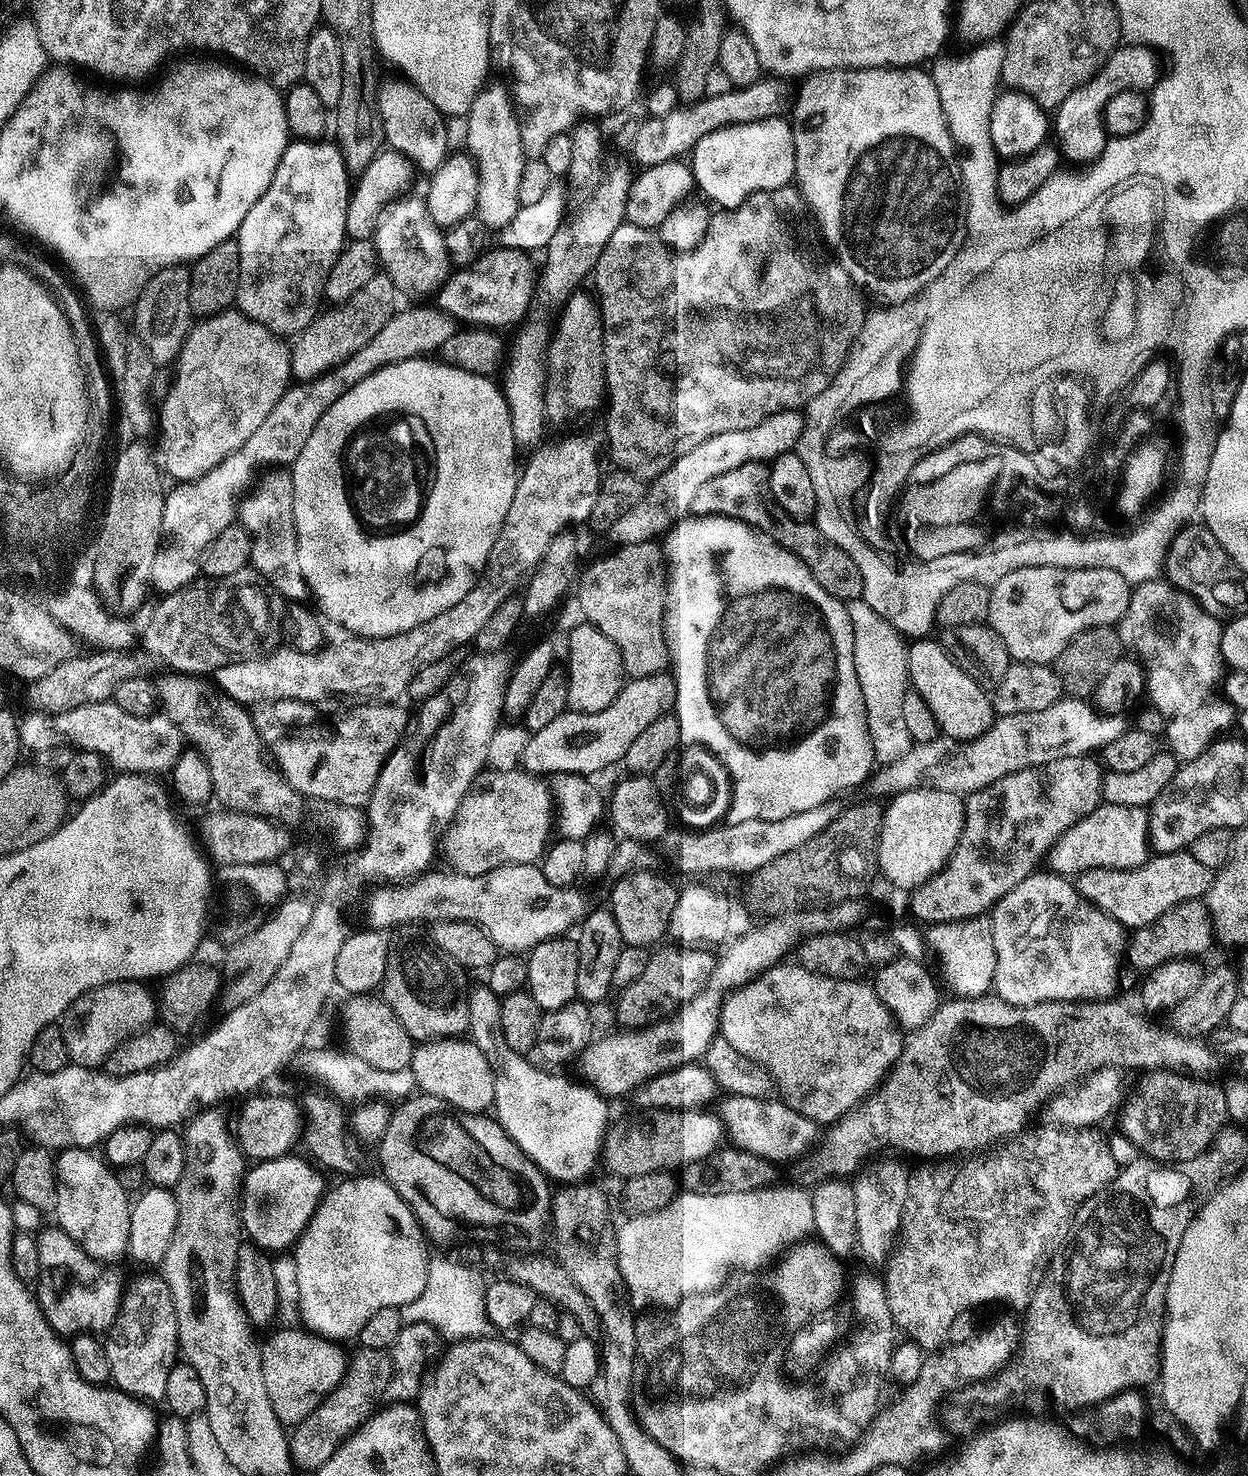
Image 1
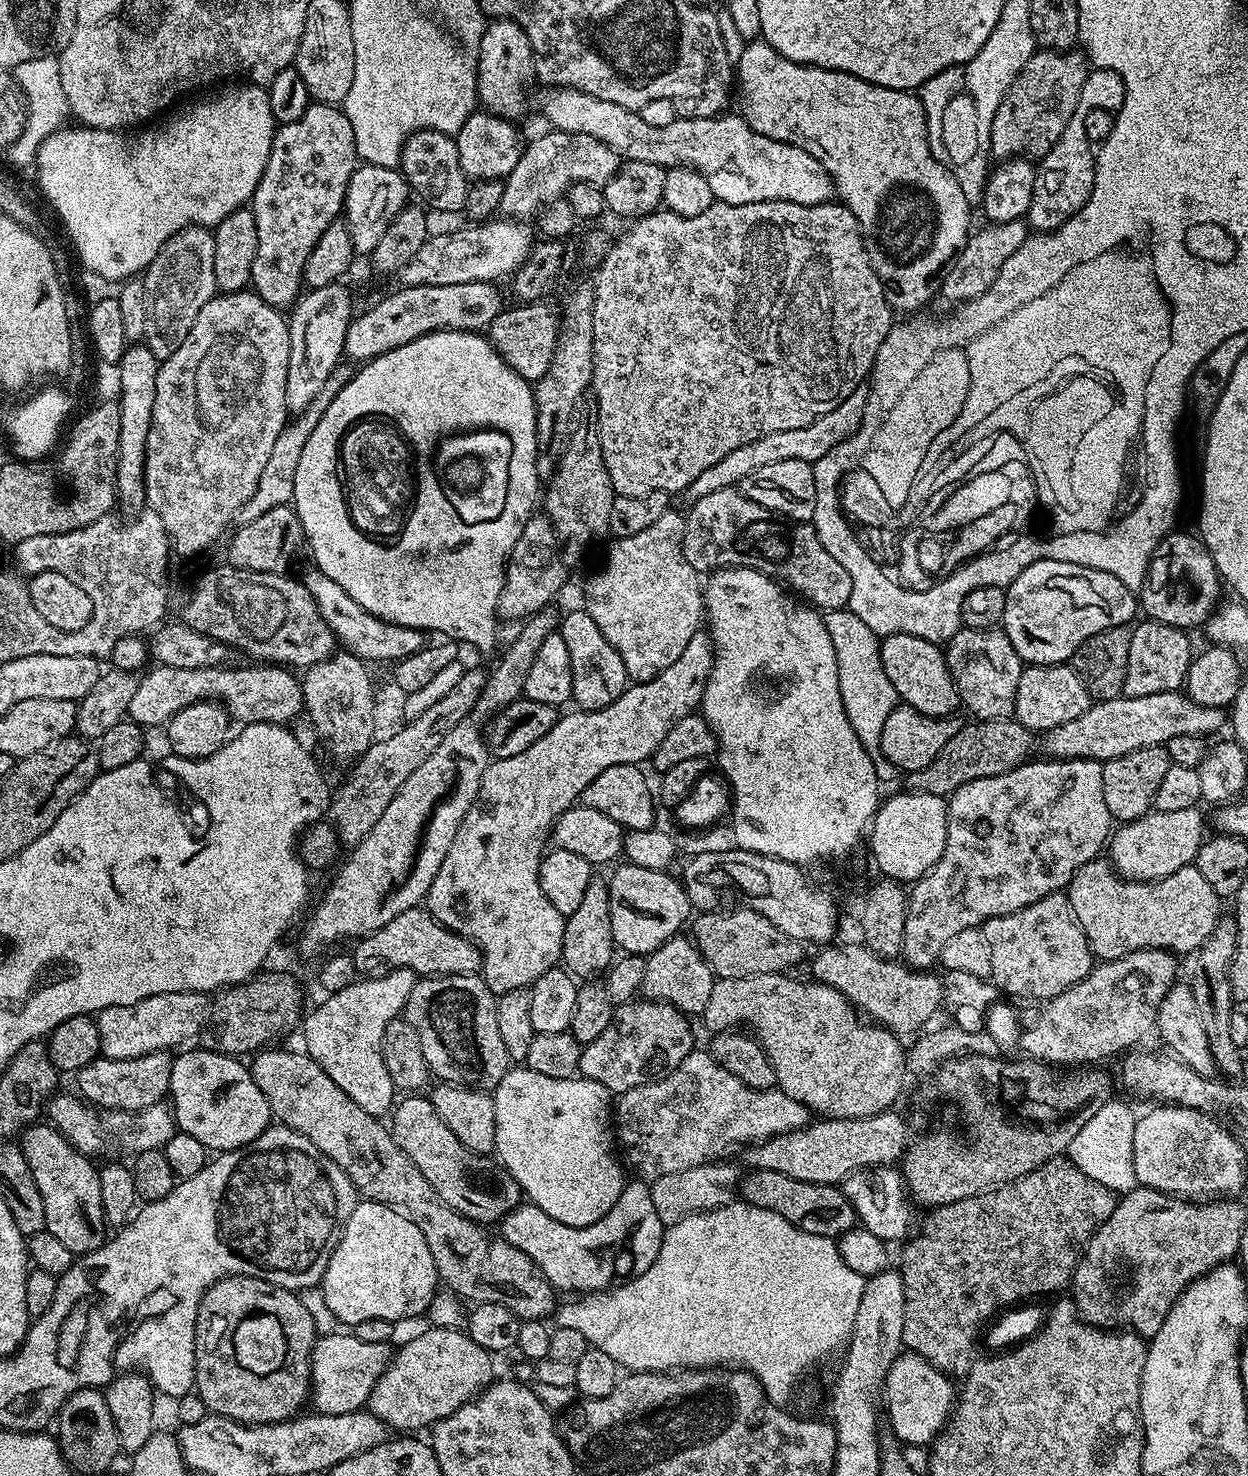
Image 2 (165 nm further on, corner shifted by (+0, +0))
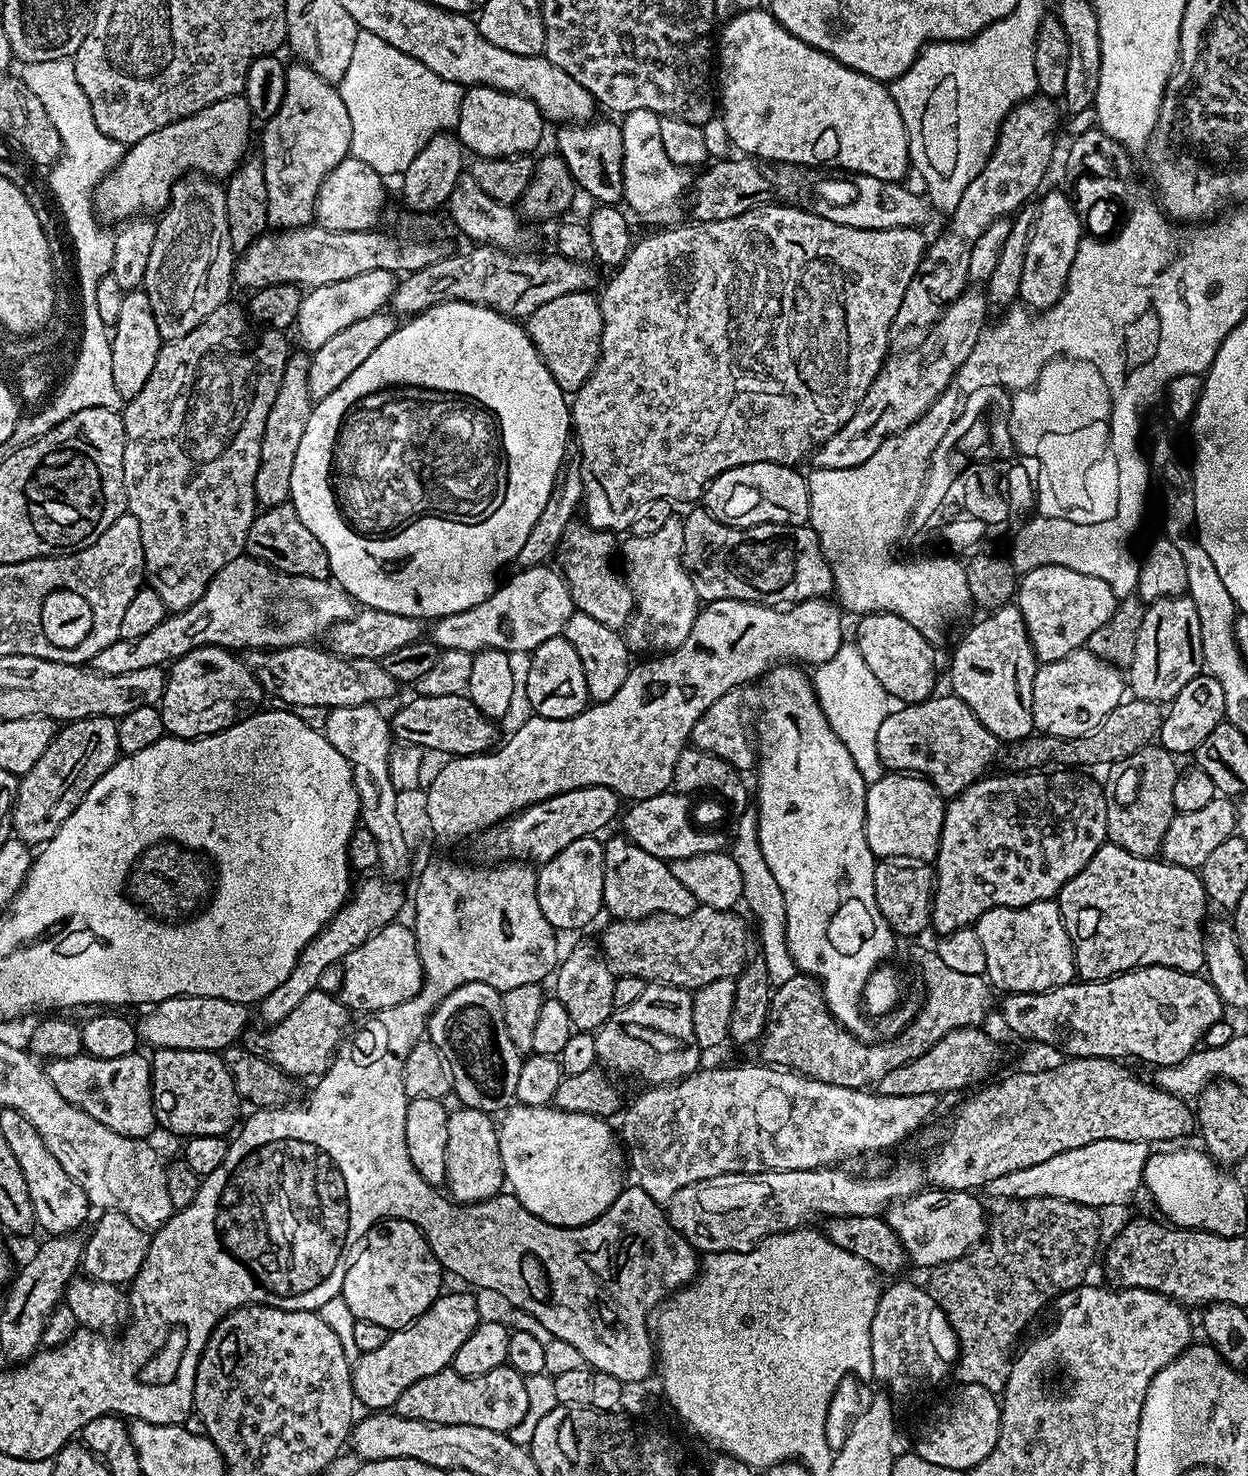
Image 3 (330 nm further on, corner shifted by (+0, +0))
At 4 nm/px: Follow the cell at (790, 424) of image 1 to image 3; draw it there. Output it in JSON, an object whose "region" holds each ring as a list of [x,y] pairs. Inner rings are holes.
{"region":[[[966,290],[945,308],[939,320],[923,333],[924,341],[917,348],[885,359],[850,422],[846,422],[812,453],[810,464],[813,469],[838,470],[839,467],[862,466],[862,462],[882,446],[882,442],[903,434],[911,424],[918,422],[918,418],[922,418],[922,414],[926,414],[926,410],[930,410],[932,403],[943,394],[946,386],[950,386],[954,374],[976,348],[986,327],[990,311],[987,295],[983,291],[972,291]]]}

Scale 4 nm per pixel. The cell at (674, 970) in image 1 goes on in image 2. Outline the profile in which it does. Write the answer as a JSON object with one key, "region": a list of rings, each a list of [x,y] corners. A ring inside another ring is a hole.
{"region":[[[637,998],[621,1004],[613,1011],[610,1026],[606,1026],[606,1030],[602,1030],[602,1034],[598,1034],[594,1042],[583,1045],[579,1075],[586,1080],[602,1082],[602,1086],[606,1086],[613,1094],[661,1080],[663,1076],[669,1076],[674,1070],[678,1070],[678,1066],[694,1051],[692,1024],[693,1021],[672,1004],[661,1004],[658,1000]]]}

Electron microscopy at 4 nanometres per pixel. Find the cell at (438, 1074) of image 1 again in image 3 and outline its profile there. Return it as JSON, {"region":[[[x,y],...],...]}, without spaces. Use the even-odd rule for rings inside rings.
{"region":[[[453,1107],[446,1122],[447,1195],[457,1204],[477,1204],[492,1196],[501,1195],[505,1184],[497,1121],[482,1110]]]}

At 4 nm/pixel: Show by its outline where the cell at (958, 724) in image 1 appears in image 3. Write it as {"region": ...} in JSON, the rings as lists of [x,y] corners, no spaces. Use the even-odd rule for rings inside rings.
{"region":[[[869,612],[859,617],[860,629],[856,632],[854,643],[860,648],[862,656],[878,680],[885,686],[888,695],[904,704],[917,704],[929,700],[936,688],[936,652],[932,649],[933,641],[918,631],[906,618],[898,618],[892,612]]]}

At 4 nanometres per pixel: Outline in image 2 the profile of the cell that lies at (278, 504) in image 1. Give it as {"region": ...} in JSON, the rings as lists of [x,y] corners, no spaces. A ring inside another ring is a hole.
{"region":[[[315,566],[309,568],[309,572],[303,574],[302,581],[313,595],[314,602],[317,603],[317,608],[321,612],[326,626],[348,652],[373,664],[373,662],[384,660],[395,662],[402,657],[409,657],[410,654],[414,654],[424,647],[426,636],[421,629],[398,626],[394,622],[370,614],[370,610],[358,606],[358,602],[354,602],[354,598],[350,598],[350,594],[346,594],[346,590],[342,590],[342,586],[338,586],[338,582],[334,582],[334,578],[326,578],[326,574],[322,574]]]}

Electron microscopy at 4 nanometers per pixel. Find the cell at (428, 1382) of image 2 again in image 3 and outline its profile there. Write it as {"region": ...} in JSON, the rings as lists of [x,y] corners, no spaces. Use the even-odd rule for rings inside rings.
{"region":[[[446,1367],[430,1378],[414,1382],[402,1390],[394,1409],[395,1415],[418,1422],[449,1424],[450,1426],[482,1426],[485,1430],[511,1433],[528,1416],[528,1388],[525,1377],[513,1368],[490,1370],[490,1374],[478,1374],[476,1378],[459,1376]]]}

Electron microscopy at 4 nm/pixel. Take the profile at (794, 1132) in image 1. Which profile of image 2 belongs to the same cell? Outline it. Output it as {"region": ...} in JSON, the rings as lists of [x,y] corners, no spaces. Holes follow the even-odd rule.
{"region":[[[896,1166],[870,1168],[862,1172],[851,1172],[842,1181],[845,1198],[854,1206],[857,1221],[870,1233],[885,1242],[907,1241],[913,1235],[916,1212],[910,1193],[905,1185],[901,1169]]]}

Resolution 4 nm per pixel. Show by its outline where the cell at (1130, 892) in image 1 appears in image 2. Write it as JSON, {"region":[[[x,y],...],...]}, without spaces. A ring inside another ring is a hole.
{"region":[[[1097,858],[1086,862],[1086,866],[1076,871],[1067,886],[1066,895],[1072,912],[1076,915],[1076,921],[1086,934],[1093,957],[1100,962],[1117,960],[1126,954],[1147,948],[1165,948],[1173,954],[1195,953],[1206,942],[1206,938],[1210,938],[1214,926],[1222,919],[1221,897],[1214,890],[1210,890],[1210,882],[1206,882],[1206,878],[1202,878],[1202,874],[1194,866],[1174,870],[1174,874],[1161,880],[1145,882],[1125,880],[1107,859]]]}

